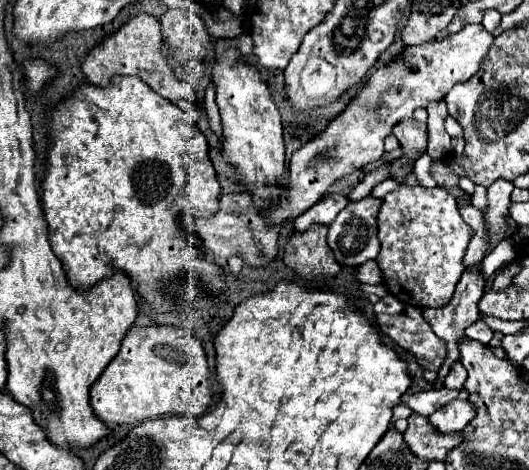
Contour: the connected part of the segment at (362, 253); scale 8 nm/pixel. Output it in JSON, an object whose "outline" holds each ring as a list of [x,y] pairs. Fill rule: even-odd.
{"outline":[[[365,196],[363,200],[351,202],[345,210],[341,210],[337,214],[337,218],[331,222],[329,226],[329,246],[337,258],[339,264],[347,264],[347,266],[359,266],[367,260],[377,258],[381,244],[377,238],[377,214],[381,210],[383,198],[375,198],[375,196]]]}

